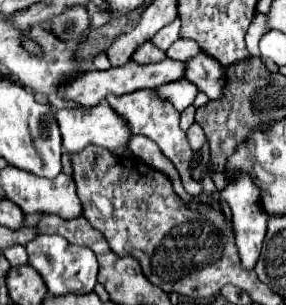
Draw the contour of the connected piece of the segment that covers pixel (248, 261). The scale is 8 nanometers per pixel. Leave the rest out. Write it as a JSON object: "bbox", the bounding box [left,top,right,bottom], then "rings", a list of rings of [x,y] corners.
{"bbox":[211,173,269,269],"rings":[[[243,173],[235,183],[227,185],[223,193],[213,193],[211,196],[216,202],[221,198],[229,203],[233,211],[241,263],[245,269],[253,269],[263,245],[269,219],[267,213],[261,213],[261,205],[257,205],[257,201],[261,199],[261,193],[257,193],[257,185],[253,185],[253,179]]]}

